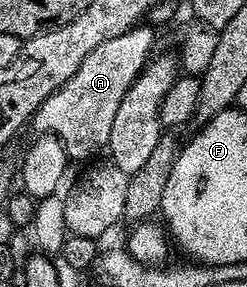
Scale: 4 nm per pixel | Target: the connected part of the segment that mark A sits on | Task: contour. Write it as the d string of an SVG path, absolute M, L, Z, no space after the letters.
M140 24L121 36L113 36L113 40L97 44L69 81L39 105L33 119L36 131L59 138L72 159L87 158L98 150L102 151L109 140L117 107L152 57L155 34L150 28L150 25Z

